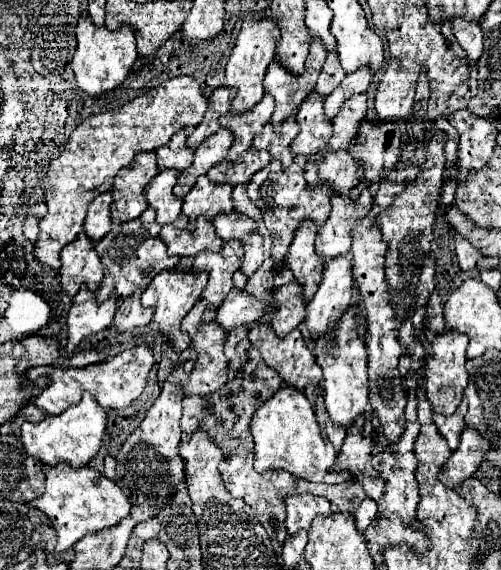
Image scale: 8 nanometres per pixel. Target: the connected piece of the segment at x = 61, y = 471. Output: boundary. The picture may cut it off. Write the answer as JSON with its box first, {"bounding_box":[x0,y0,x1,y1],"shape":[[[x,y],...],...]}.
{"bounding_box":[29,462,131,552],"shape":[[[59,462],[55,466],[43,466],[43,472],[45,472],[45,494],[39,496],[37,500],[29,502],[29,506],[41,510],[51,520],[51,526],[57,532],[55,552],[63,552],[63,550],[71,548],[87,532],[111,528],[119,520],[129,516],[131,502],[125,496],[125,492],[113,480],[109,480],[95,468],[83,466],[83,468],[75,470],[69,464]]]}

